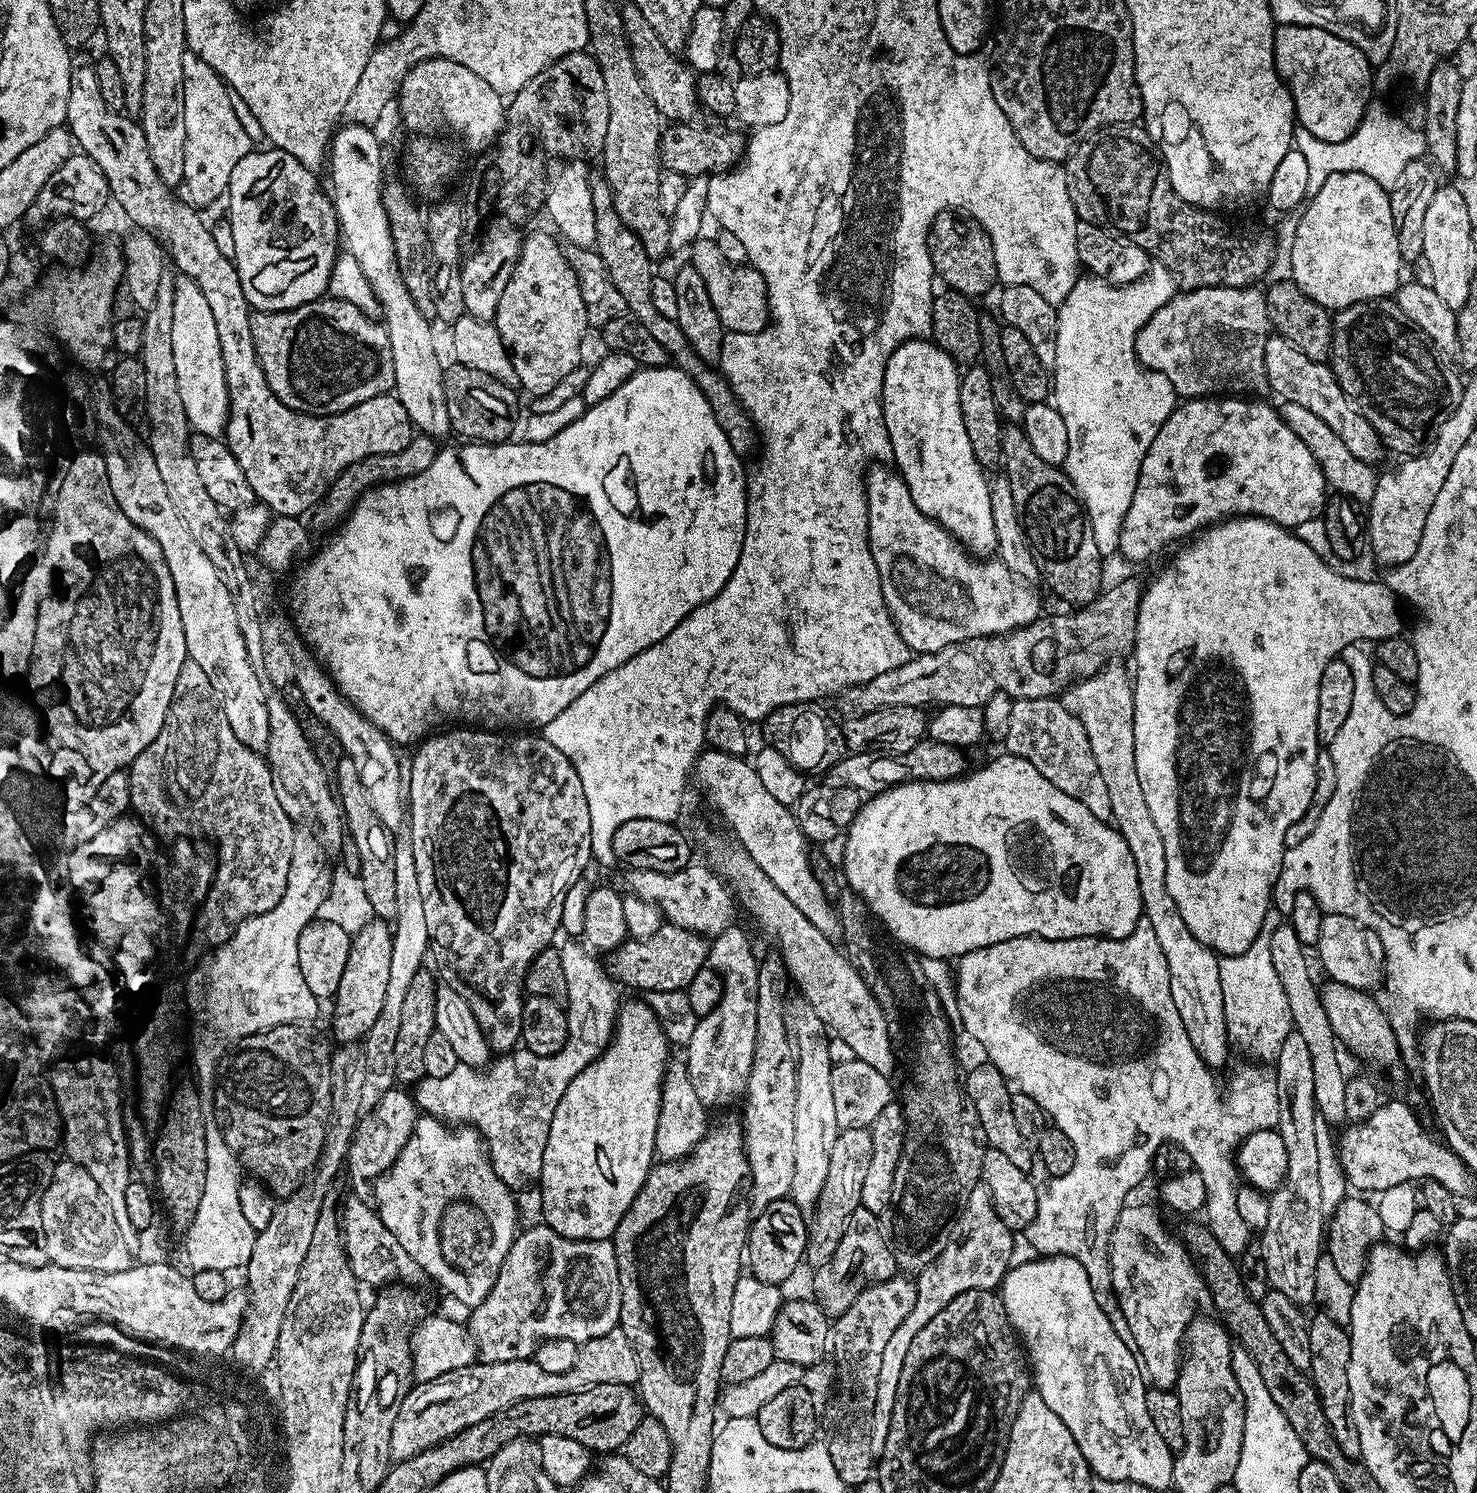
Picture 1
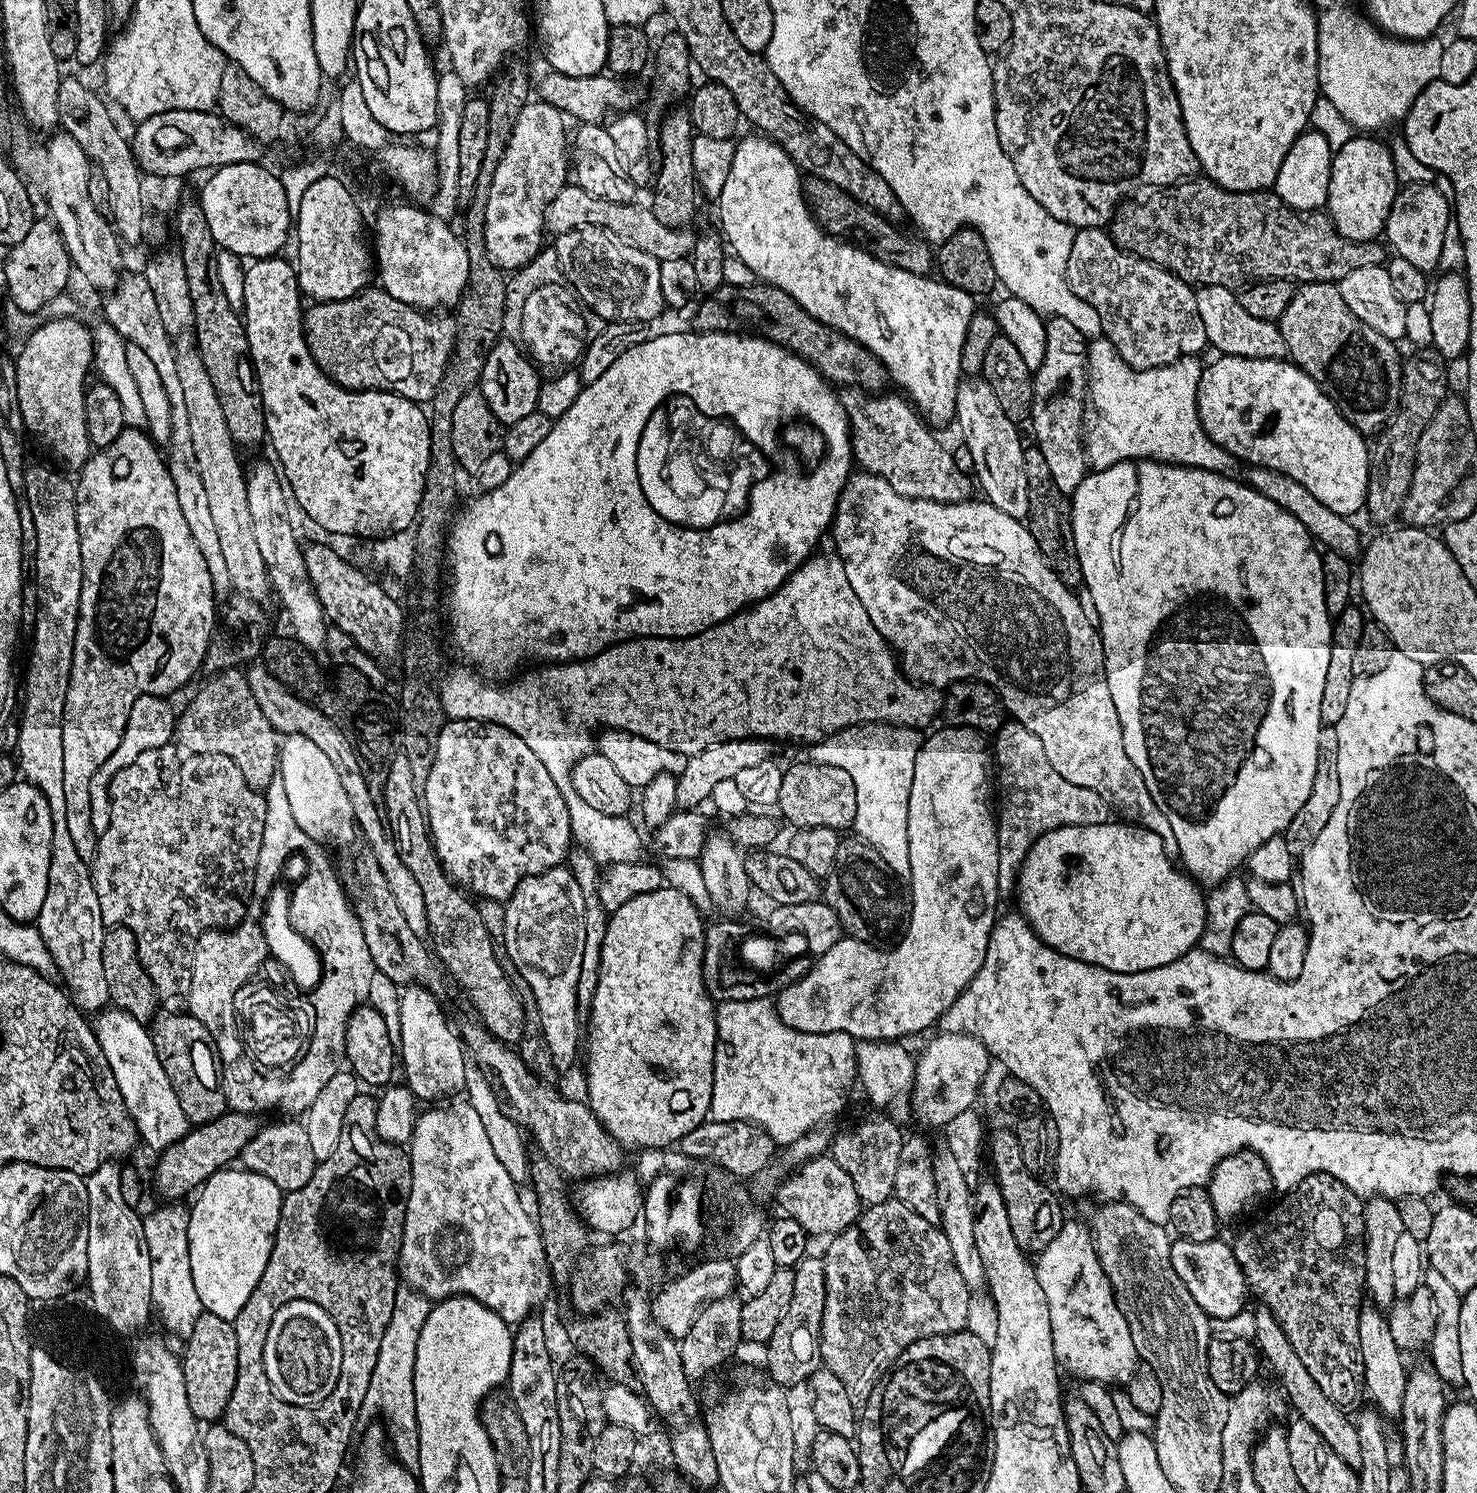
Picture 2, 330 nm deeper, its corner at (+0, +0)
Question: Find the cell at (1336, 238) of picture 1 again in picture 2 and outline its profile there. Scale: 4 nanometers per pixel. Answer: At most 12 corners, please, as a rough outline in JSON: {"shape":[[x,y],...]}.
{"shape":[[1387,143],[1334,152],[1326,211],[1338,234],[1376,240],[1398,191]]}

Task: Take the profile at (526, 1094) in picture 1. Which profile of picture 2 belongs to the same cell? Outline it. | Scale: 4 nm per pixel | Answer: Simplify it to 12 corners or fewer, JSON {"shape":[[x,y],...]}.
{"shape":[[561,866],[504,904],[504,945],[530,982],[558,1070],[582,1048],[584,899]]}

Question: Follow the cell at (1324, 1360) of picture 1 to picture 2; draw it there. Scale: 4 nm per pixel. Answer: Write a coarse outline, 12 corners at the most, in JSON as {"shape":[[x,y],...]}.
{"shape":[[1315,1172],[1231,1241],[1322,1394],[1366,1400],[1365,1201]]}

